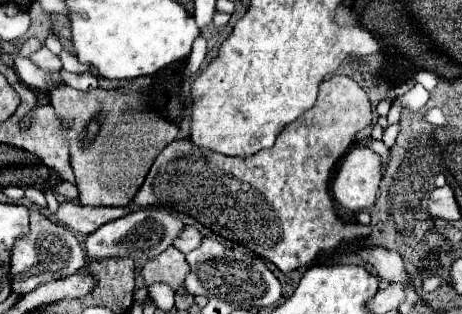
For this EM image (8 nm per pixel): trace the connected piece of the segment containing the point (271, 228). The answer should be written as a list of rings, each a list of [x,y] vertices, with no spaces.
[[[334,75],[320,83],[316,105],[300,115],[294,123],[284,127],[276,137],[274,147],[262,149],[252,157],[226,157],[196,147],[188,137],[174,139],[156,157],[132,203],[136,207],[162,207],[170,209],[172,213],[192,217],[212,233],[272,261],[280,271],[294,271],[322,255],[328,255],[340,241],[366,237],[370,233],[370,227],[364,225],[344,225],[334,211],[334,199],[328,191],[334,165],[352,147],[354,137],[370,123],[372,107],[368,95],[350,77]]]

